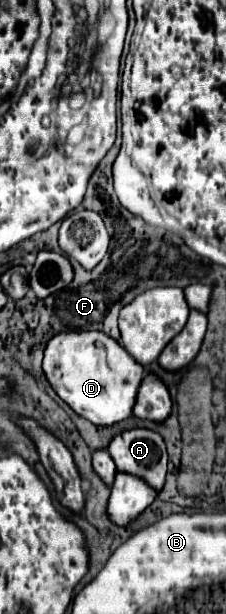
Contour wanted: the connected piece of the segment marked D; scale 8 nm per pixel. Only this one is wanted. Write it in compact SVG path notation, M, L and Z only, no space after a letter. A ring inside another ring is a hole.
M81 331L57 333L49 339L43 357L43 373L53 391L77 415L95 425L113 425L131 415L145 369L131 359L121 341L115 341L101 331Z

